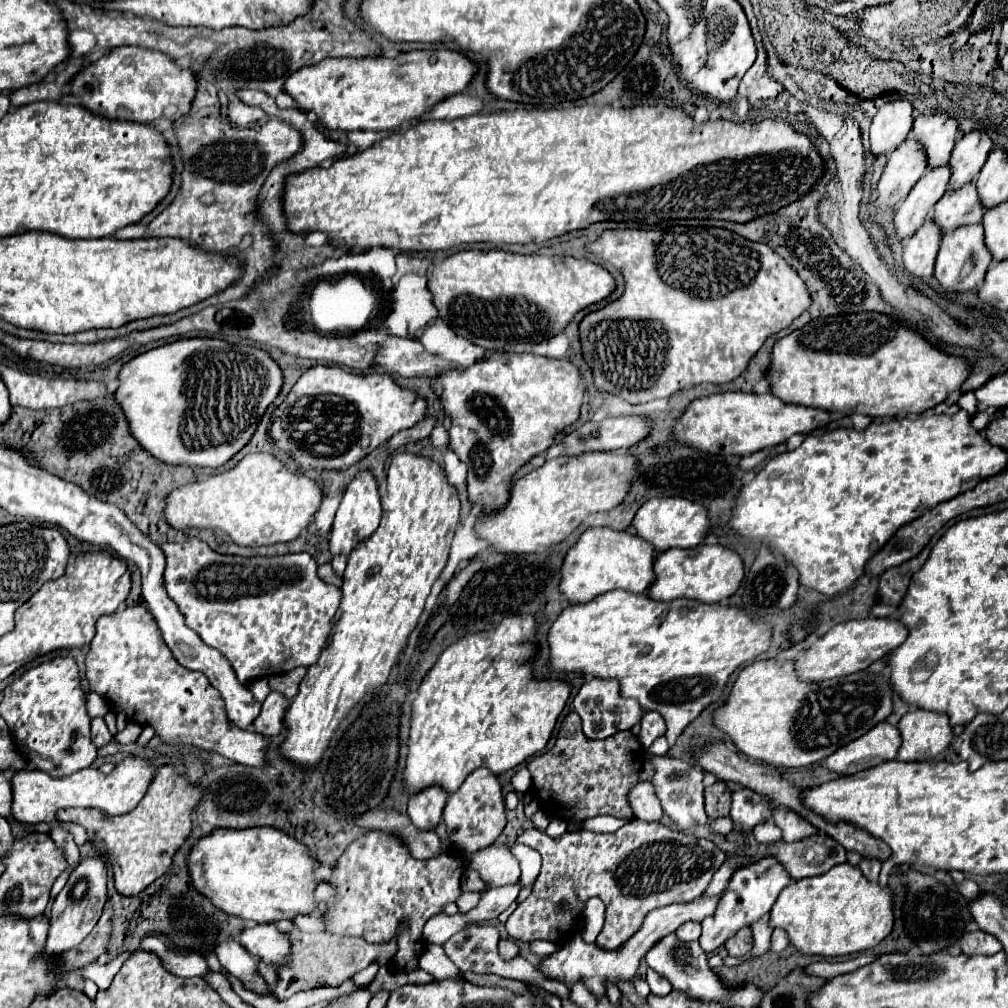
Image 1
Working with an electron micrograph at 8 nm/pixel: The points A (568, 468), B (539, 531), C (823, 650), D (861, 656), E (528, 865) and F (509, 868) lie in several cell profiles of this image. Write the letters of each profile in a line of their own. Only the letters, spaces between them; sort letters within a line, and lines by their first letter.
A B
C D
E
F

